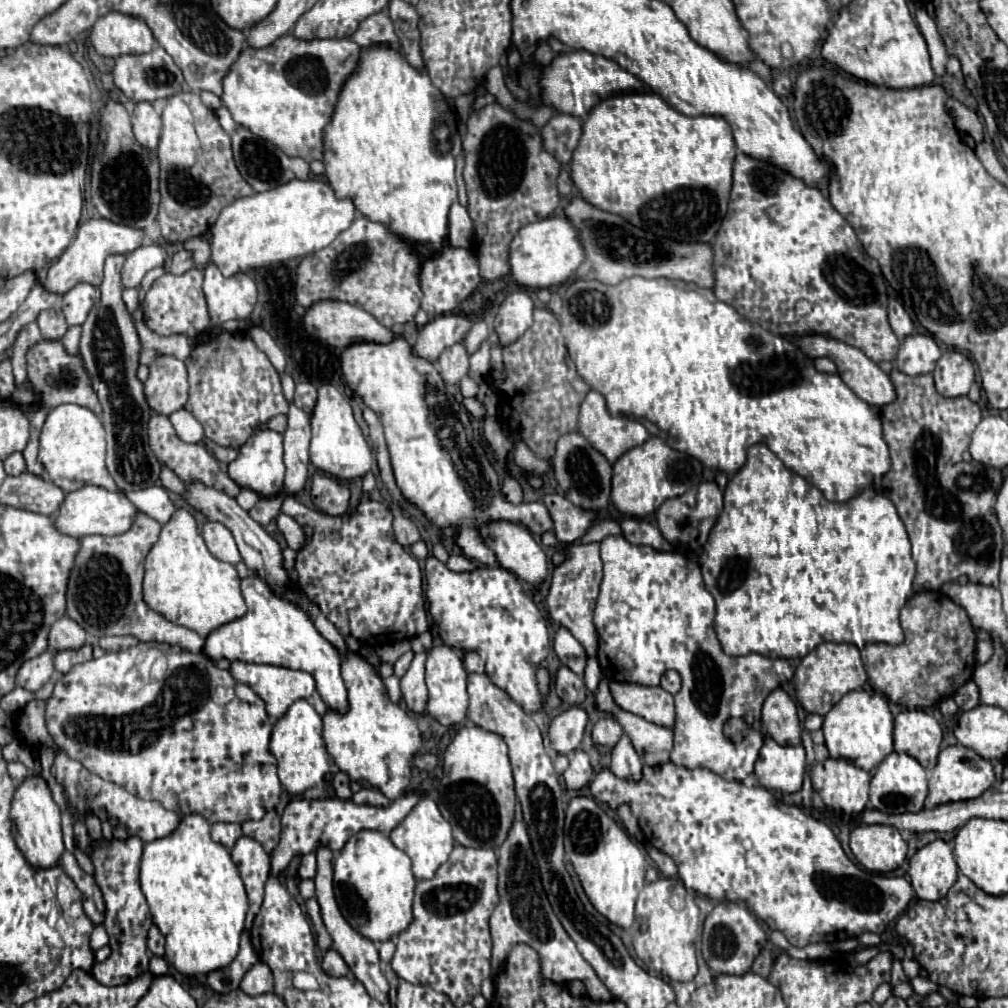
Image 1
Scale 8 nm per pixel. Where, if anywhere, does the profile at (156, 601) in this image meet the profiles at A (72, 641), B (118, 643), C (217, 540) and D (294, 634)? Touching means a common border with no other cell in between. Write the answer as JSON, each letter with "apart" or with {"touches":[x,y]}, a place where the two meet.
{"A":"apart","B":"apart","C":{"touches":[211,552]},"D":{"touches":[234,618]}}

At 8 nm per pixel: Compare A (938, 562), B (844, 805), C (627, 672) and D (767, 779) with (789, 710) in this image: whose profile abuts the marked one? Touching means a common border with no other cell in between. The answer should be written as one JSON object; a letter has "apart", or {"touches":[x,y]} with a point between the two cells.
{"A":"apart","B":"apart","C":{"touches":[763,701]},"D":{"touches":[779,743]}}

